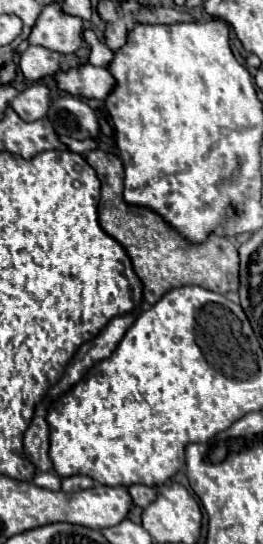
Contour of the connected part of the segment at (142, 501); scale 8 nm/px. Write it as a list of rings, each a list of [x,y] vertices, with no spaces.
[[[131,485],[129,487],[129,493],[131,493],[131,497],[133,497],[133,503],[137,505],[137,507],[147,507],[149,503],[153,503],[155,501],[155,497],[157,497],[157,489],[155,487],[147,487],[147,485]]]

